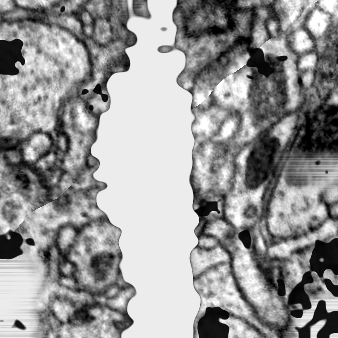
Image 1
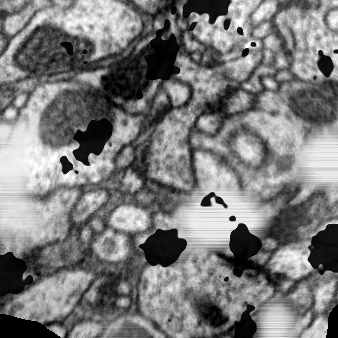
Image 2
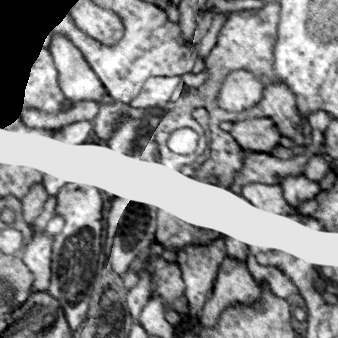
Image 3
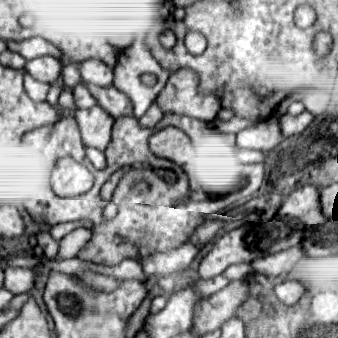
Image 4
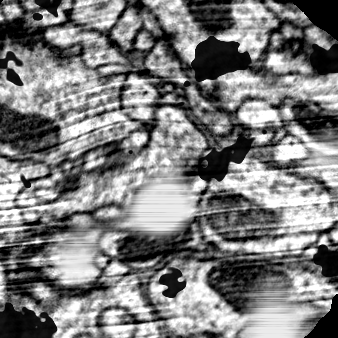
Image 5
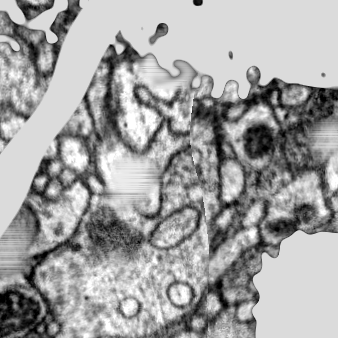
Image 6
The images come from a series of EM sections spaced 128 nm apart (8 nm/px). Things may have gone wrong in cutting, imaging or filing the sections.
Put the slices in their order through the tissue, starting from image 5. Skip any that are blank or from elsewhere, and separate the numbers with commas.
5, 2, 1, 3, 4, 6

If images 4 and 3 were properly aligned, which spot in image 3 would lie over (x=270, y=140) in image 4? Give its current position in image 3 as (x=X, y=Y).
(x=142, y=300)

